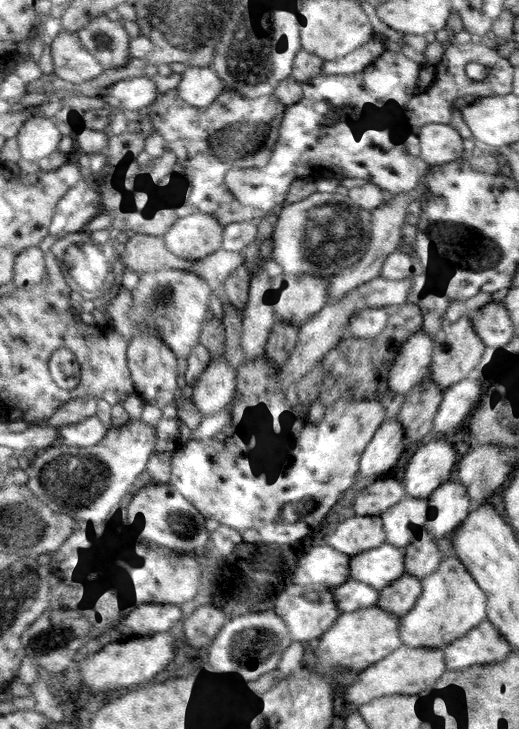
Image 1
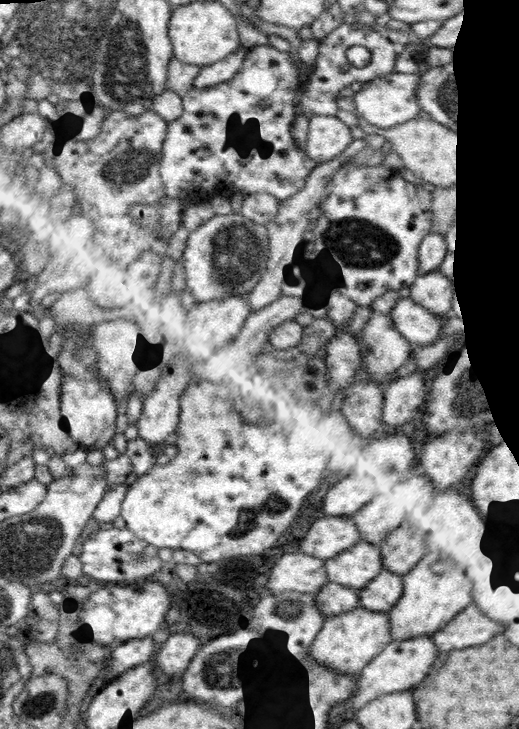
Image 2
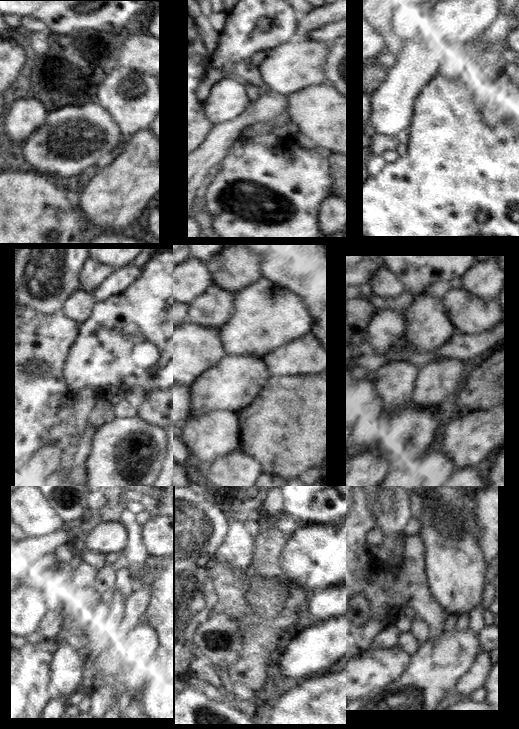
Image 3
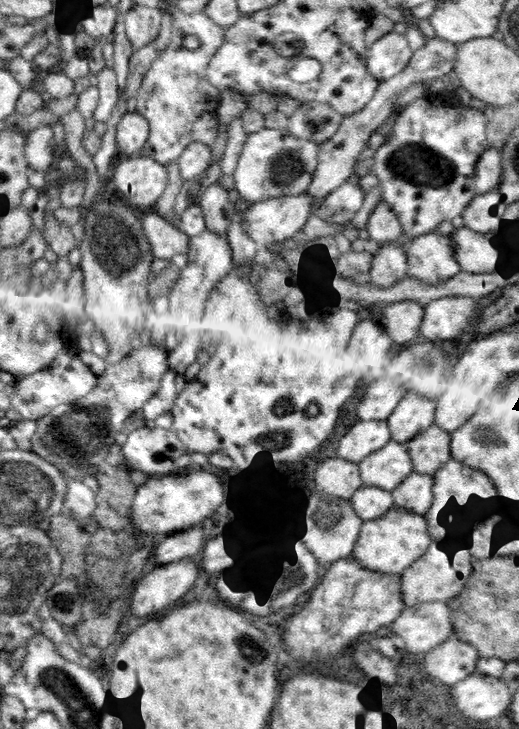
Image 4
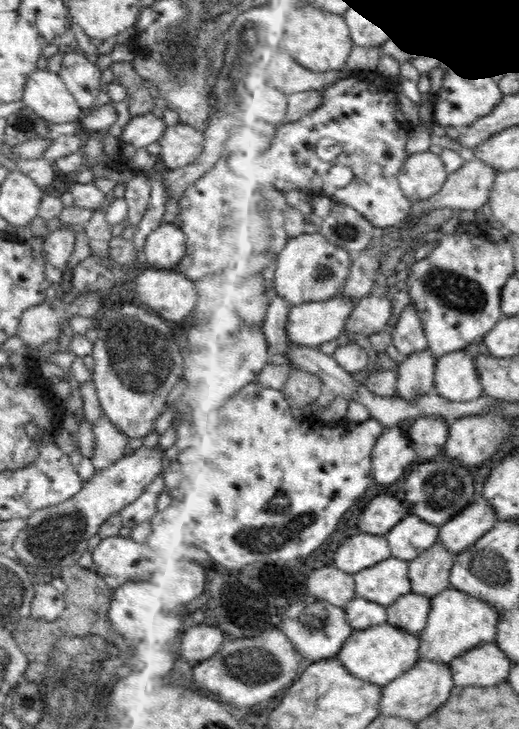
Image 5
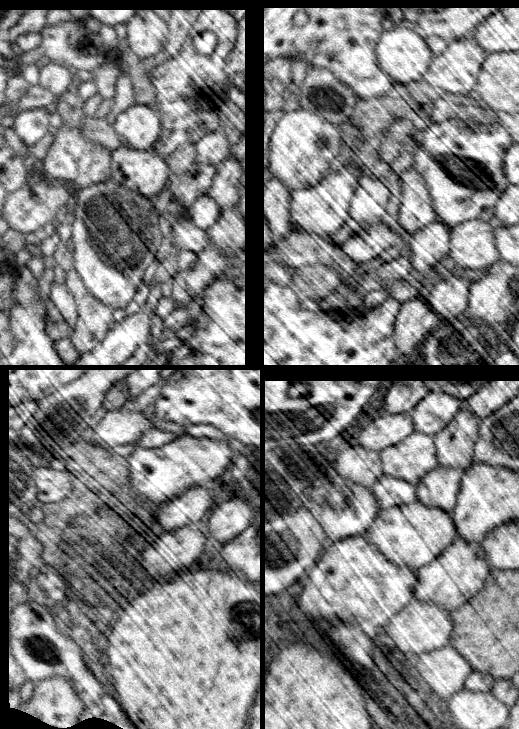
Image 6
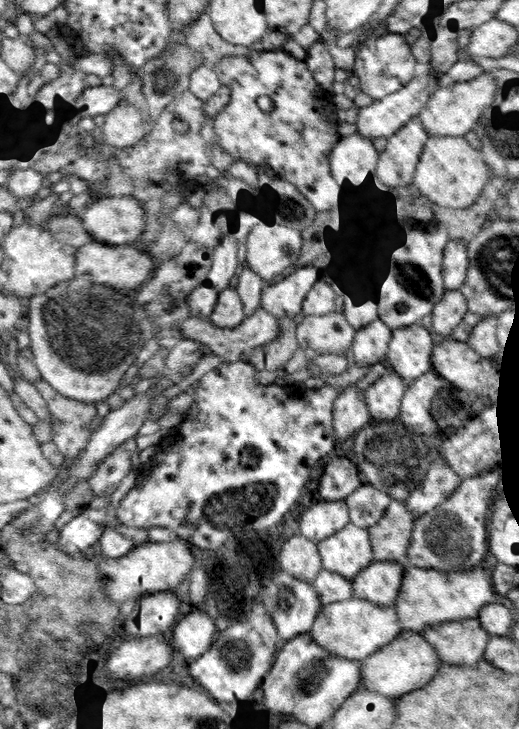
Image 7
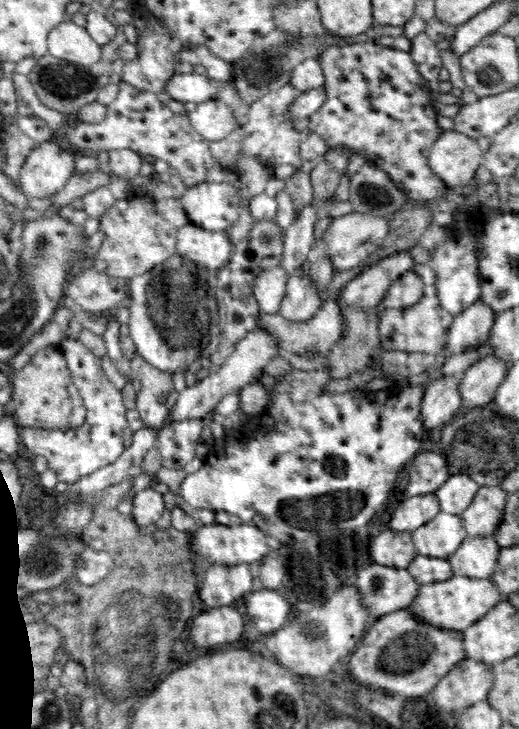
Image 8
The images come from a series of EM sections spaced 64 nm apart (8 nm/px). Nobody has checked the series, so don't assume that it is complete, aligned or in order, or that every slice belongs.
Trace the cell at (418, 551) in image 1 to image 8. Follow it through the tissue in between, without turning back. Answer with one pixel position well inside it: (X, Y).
(482, 518)

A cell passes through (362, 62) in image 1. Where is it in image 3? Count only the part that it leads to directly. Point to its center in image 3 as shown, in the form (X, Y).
(120, 280)

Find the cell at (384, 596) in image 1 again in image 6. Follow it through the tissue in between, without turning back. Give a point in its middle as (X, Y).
(440, 489)

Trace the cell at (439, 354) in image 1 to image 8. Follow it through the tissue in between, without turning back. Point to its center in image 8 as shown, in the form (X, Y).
(515, 337)

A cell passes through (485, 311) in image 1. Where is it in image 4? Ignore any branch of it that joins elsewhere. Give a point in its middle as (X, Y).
(478, 252)

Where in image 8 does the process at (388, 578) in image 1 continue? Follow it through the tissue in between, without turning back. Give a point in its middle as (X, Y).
(439, 539)

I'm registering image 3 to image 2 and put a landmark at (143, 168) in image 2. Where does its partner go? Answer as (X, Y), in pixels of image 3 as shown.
(48, 371)

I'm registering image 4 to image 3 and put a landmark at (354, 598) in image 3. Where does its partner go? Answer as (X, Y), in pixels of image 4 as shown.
(38, 321)

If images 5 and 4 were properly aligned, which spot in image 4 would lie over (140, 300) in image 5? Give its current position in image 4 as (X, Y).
(115, 188)

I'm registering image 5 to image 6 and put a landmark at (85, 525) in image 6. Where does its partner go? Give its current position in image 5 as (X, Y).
(69, 648)

